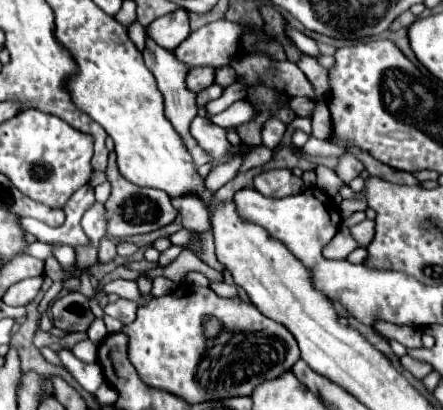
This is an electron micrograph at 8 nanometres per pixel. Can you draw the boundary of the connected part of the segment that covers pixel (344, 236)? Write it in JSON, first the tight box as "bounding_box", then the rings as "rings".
{"bounding_box":[323,228,359,260],"rings":[[[341,228],[337,232],[337,236],[323,248],[323,256],[329,260],[343,260],[347,258],[355,248],[359,248],[359,244],[351,238],[349,228]]]}

